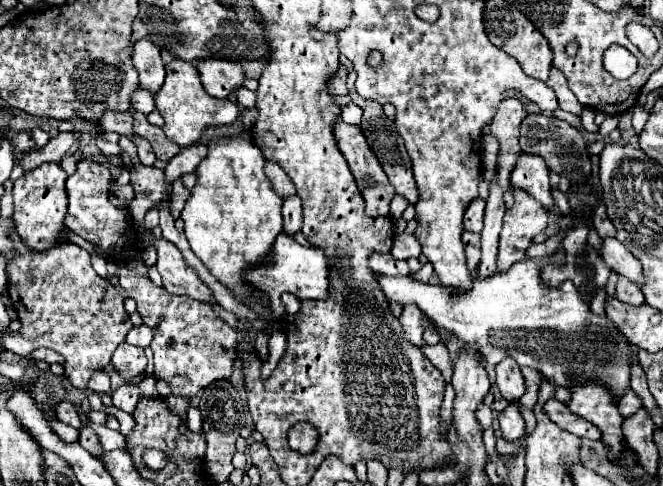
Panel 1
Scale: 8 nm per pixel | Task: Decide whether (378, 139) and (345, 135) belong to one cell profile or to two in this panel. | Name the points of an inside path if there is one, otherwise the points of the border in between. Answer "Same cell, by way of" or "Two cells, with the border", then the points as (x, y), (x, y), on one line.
Two cells, with the border (359, 126), (372, 152), (378, 157), (378, 162), (384, 169), (390, 184), (392, 184), (395, 194)

